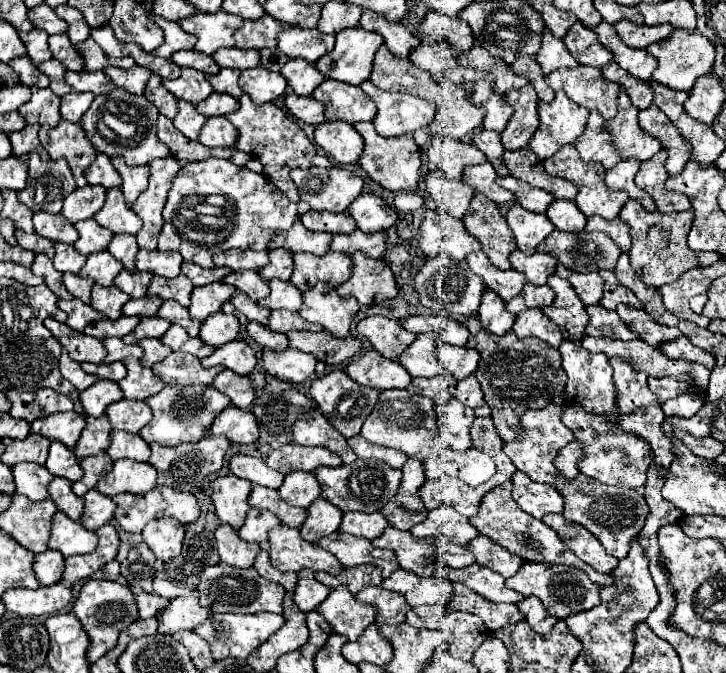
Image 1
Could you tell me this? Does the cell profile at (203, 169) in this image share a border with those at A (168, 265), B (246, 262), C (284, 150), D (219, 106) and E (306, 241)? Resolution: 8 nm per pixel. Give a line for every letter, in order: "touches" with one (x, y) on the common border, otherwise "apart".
A: touches (171, 250)
B: touches (239, 249)
C: touches (279, 188)
D: apart
E: touches (278, 231)

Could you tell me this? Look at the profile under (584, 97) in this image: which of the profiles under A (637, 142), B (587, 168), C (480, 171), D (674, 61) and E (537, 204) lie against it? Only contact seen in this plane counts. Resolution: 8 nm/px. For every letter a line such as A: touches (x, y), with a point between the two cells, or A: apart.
A: touches (616, 104)
B: apart
C: apart
D: apart
E: apart

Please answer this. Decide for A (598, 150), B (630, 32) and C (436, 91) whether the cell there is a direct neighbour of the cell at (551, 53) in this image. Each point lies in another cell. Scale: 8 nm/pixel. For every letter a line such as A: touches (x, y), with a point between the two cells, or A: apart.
A: apart
B: apart
C: apart

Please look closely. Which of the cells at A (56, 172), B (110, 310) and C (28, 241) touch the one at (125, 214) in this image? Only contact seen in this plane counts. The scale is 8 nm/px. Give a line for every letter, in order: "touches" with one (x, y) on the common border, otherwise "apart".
A: apart
B: apart
C: apart

